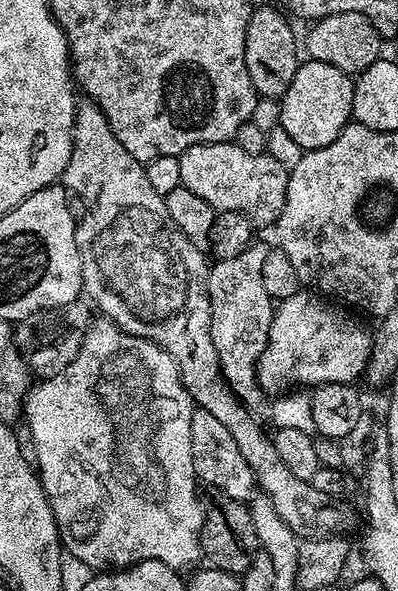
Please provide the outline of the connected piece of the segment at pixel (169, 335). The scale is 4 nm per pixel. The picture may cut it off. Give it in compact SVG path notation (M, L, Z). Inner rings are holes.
M93 102L85 103L79 103L74 113L72 158L68 158L68 166L62 171L61 179L61 183L75 197L78 195L86 207L86 213L80 216L74 229L85 299L90 299L102 311L99 313L120 330L160 345L171 356L195 405L208 410L208 414L217 418L228 430L228 434L236 438L236 446L240 449L240 454L244 454L244 462L252 466L257 487L266 491L265 499L300 540L324 537L341 531L344 524L341 508L334 505L337 503L328 502L324 492L317 490L311 481L298 478L292 470L288 470L288 466L284 466L271 433L262 429L261 422L253 416L255 413L243 403L222 375L216 342L212 342L210 295L206 289L208 263L202 257L205 256L203 249L192 246L192 242L188 242L188 238L184 238L182 231L168 218L164 197L152 190L143 164L132 158L132 154L128 154L124 146L120 146L120 138L116 138L112 126L108 126L108 118L104 118L98 105Z

